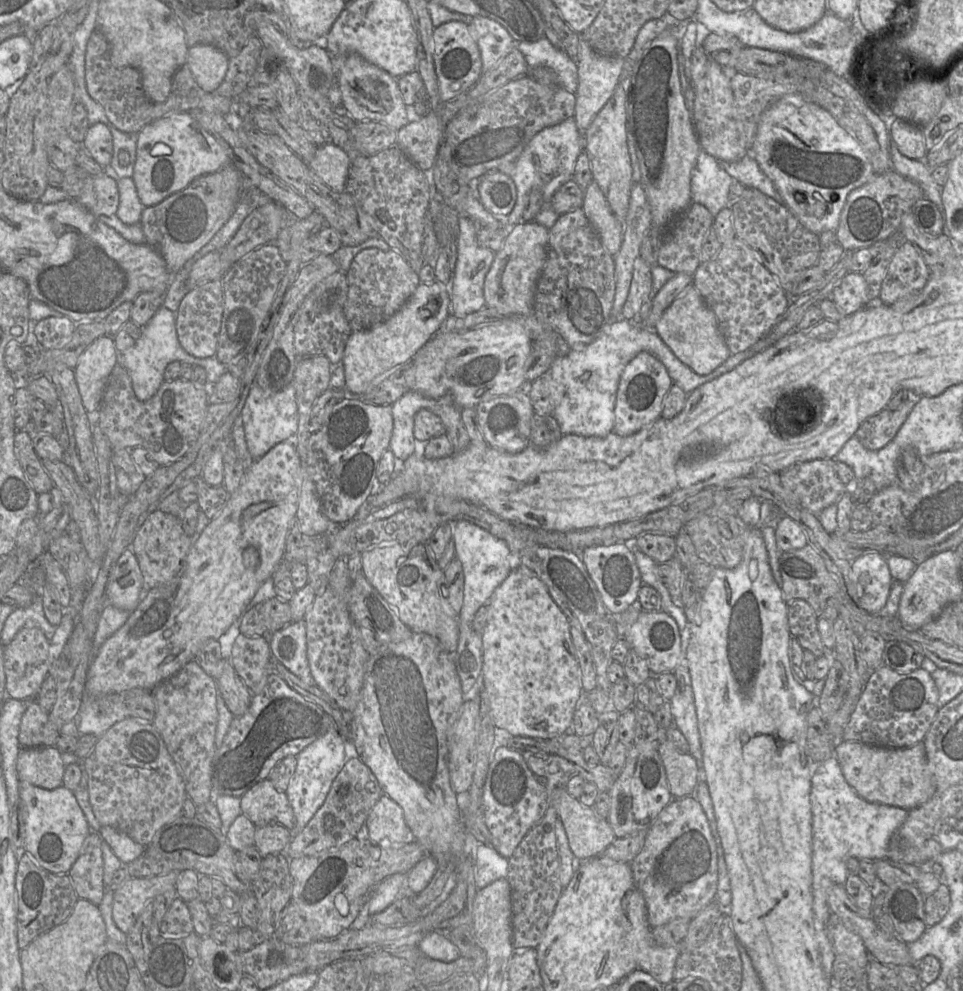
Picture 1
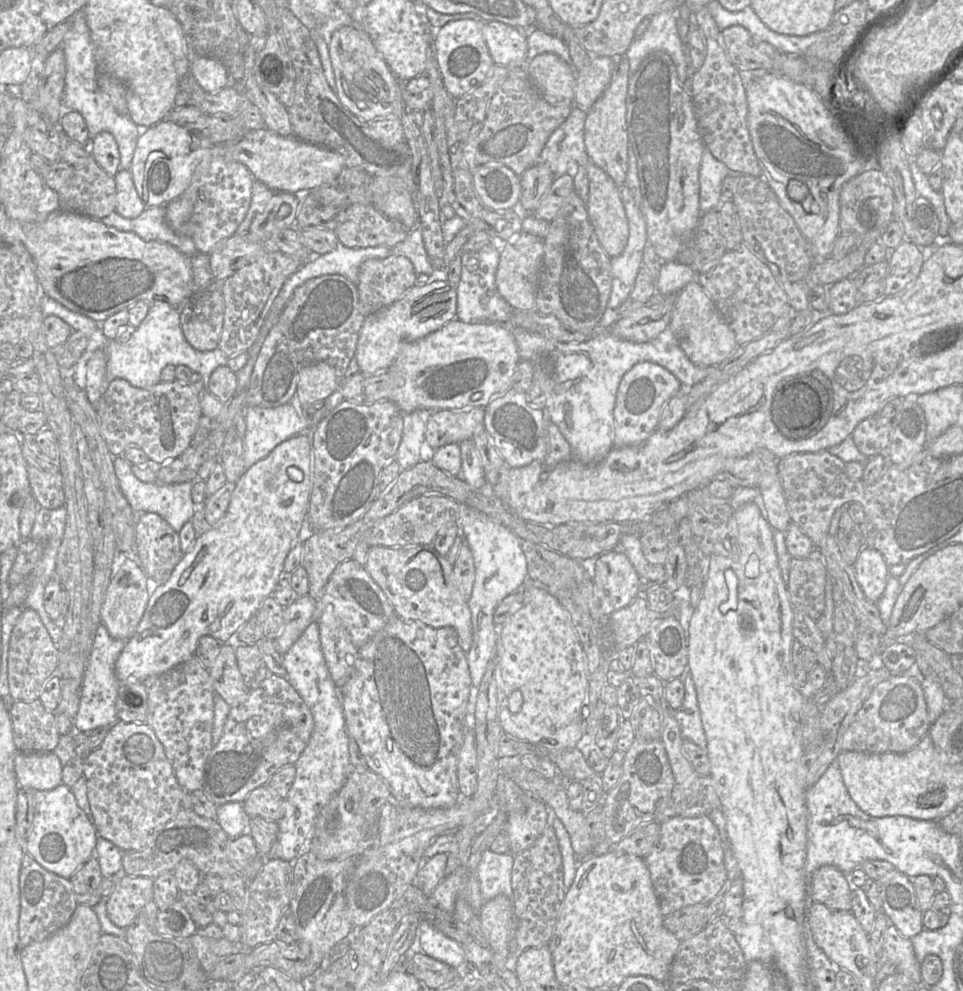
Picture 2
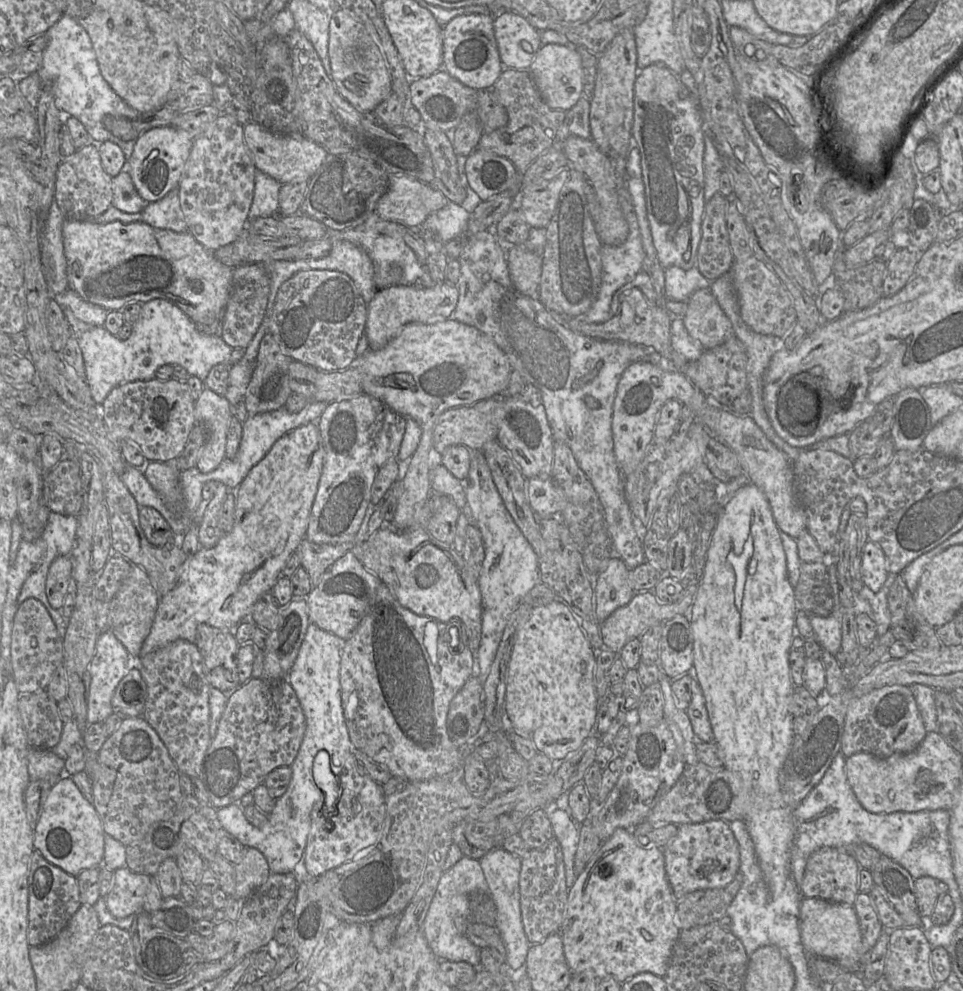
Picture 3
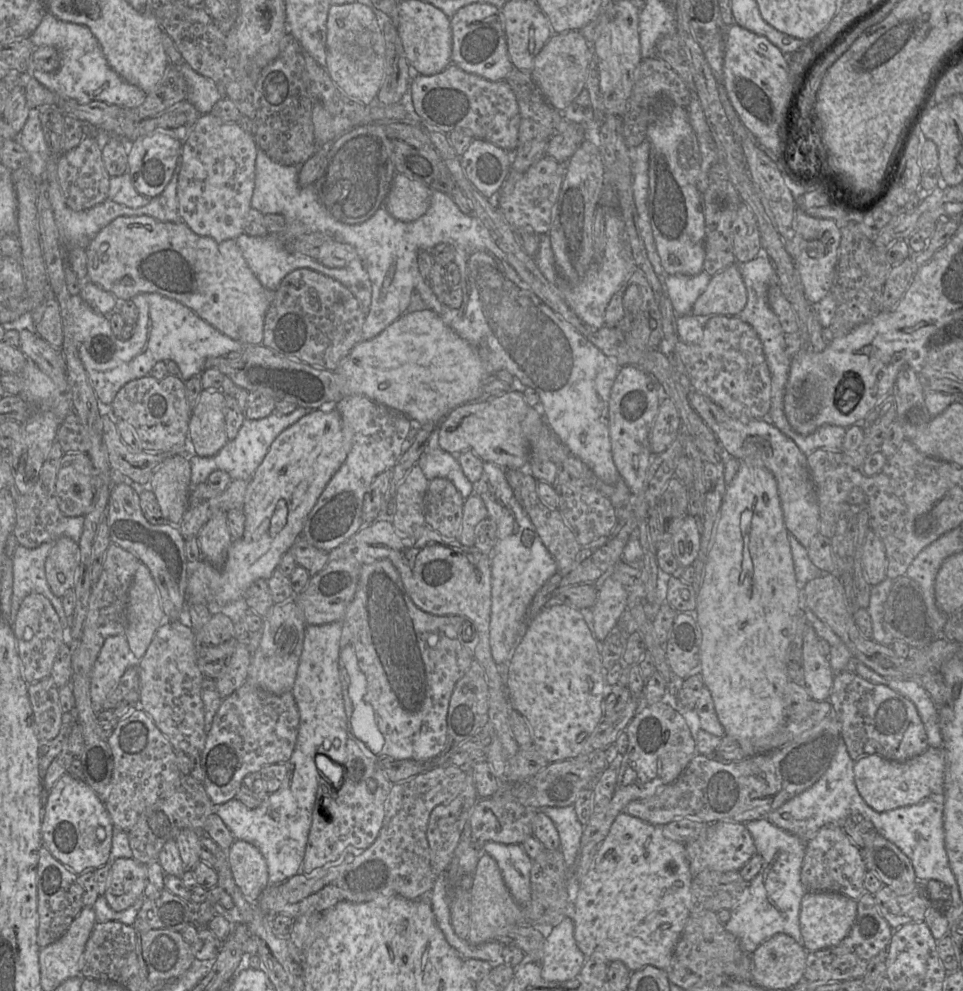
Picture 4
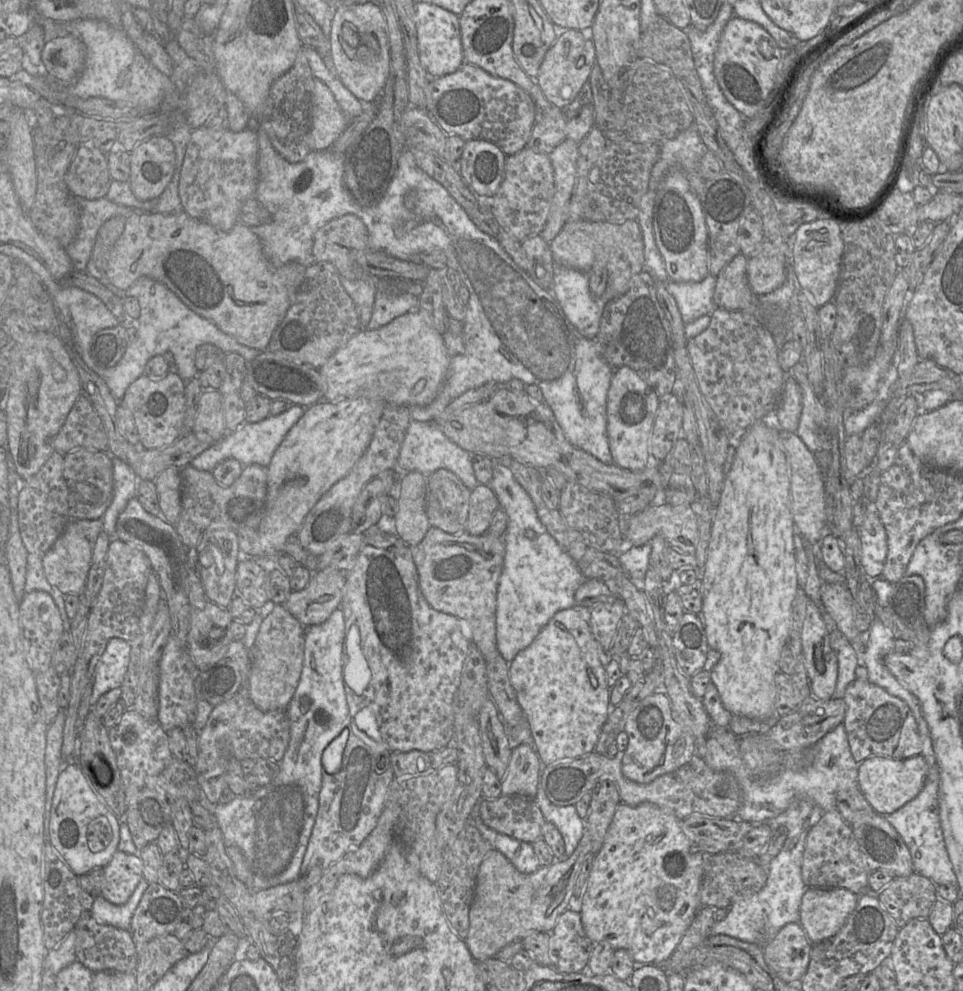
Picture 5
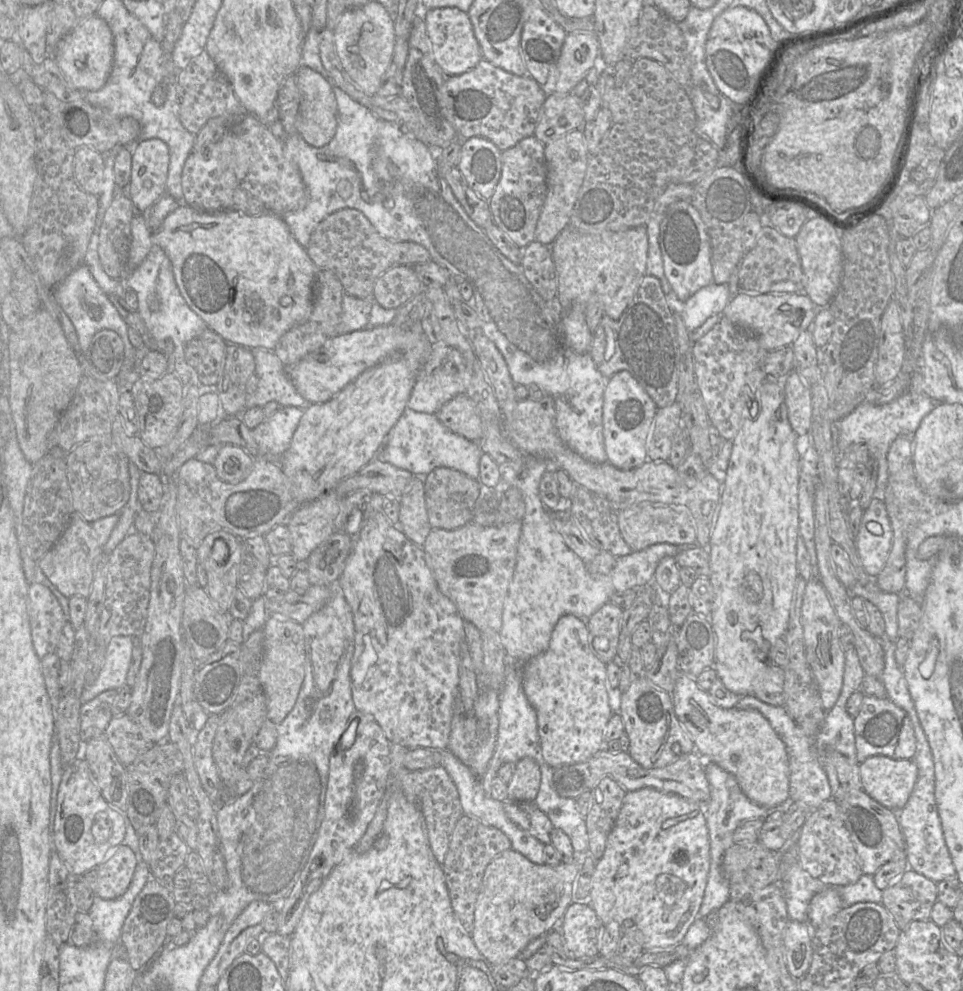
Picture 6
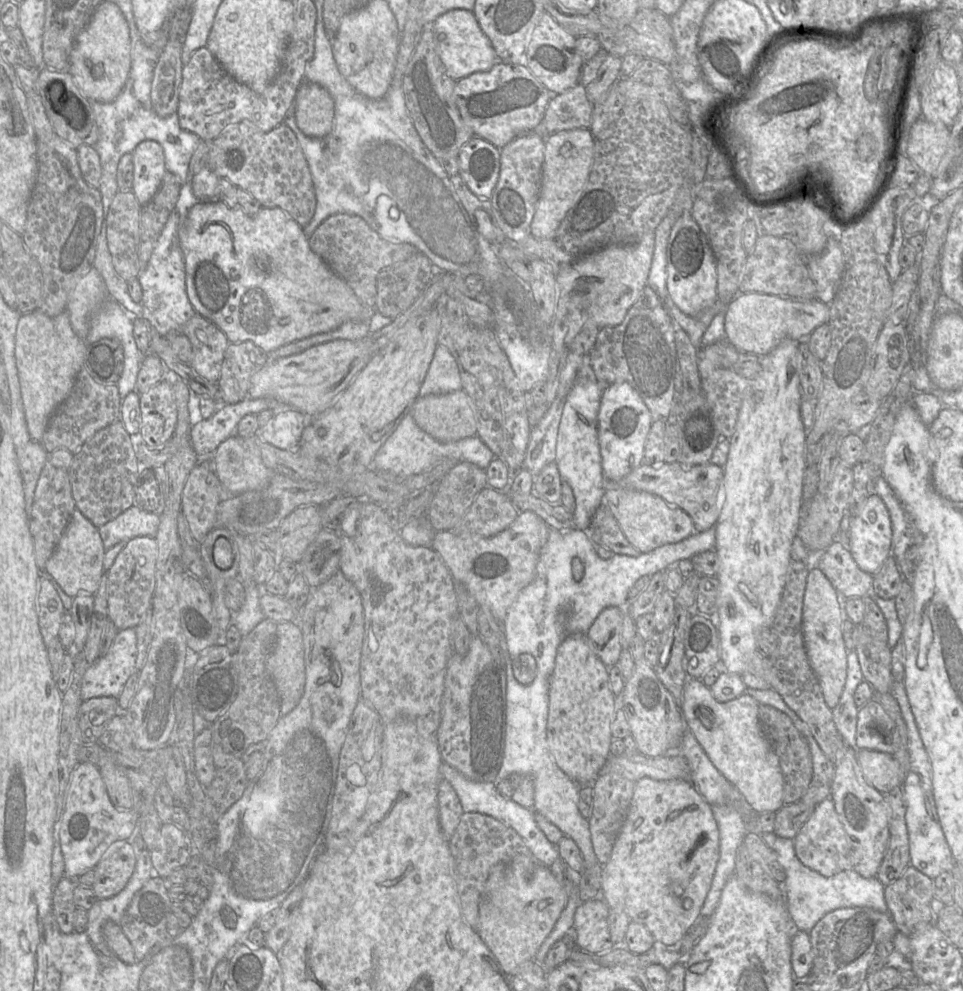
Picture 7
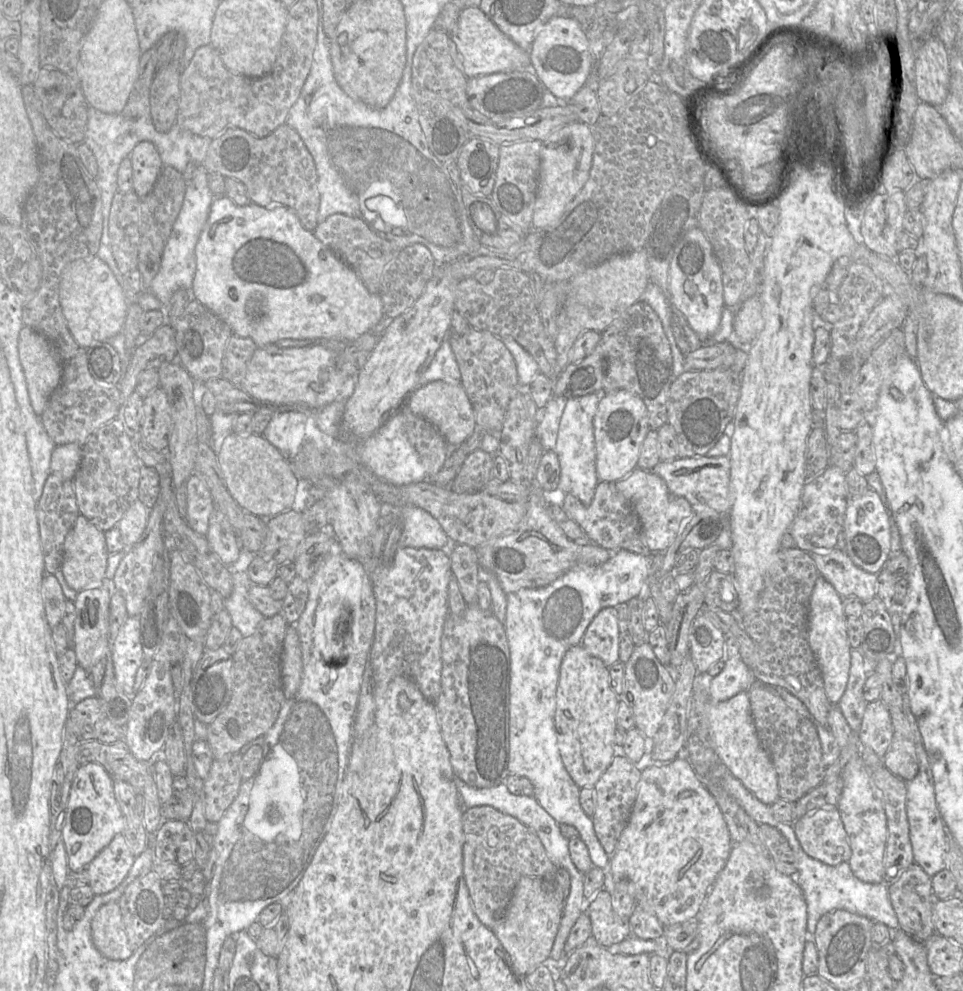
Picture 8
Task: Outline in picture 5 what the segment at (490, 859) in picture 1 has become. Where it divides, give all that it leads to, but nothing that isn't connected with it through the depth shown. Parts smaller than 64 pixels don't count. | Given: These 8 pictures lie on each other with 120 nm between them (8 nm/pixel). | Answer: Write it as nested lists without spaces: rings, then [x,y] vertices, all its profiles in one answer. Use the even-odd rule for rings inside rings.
[[[479,816],[472,822],[493,848],[501,852],[520,873],[531,874],[540,868],[531,843],[517,840],[487,827]]]

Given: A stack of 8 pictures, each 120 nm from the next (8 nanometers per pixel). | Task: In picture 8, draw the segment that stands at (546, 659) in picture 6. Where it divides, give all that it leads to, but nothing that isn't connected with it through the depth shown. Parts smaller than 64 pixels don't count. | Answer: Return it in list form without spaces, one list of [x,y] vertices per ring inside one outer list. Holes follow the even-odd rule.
[[[582,644],[569,648],[560,666],[554,726],[564,767],[579,788],[594,788],[616,753],[621,752],[614,744],[618,702],[603,661],[590,655]]]

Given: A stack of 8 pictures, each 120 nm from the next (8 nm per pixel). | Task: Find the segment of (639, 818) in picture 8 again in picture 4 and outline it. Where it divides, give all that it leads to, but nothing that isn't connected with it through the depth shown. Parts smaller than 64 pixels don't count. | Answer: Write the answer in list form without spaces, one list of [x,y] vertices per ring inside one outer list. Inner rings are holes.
[[[622,811],[613,821],[606,838],[599,844],[597,855],[588,873],[584,879],[577,884],[574,890],[574,937],[578,948],[586,958],[605,958],[608,963],[619,960],[623,962],[631,972],[636,972],[645,966],[655,966],[659,969],[666,970],[671,962],[674,948],[690,917],[689,902],[693,878],[686,856],[685,844],[666,838],[663,835],[662,826],[649,824]]]

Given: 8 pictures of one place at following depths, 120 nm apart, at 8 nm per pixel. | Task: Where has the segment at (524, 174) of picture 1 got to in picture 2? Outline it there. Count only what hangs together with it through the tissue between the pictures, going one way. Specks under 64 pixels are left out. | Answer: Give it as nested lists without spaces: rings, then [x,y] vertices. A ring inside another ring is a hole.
[[[574,105],[567,119],[549,136],[538,157],[537,163],[549,166],[555,179],[564,174],[569,174],[574,178],[577,167],[582,164],[584,159],[588,159],[584,143],[586,114],[587,112]]]

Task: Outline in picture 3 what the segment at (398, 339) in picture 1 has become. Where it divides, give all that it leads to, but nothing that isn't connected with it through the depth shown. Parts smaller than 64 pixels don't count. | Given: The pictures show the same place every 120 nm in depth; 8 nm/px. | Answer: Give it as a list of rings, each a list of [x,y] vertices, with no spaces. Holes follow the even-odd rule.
[[[444,281],[429,288],[414,288],[411,285],[393,285],[379,289],[368,303],[364,333],[369,349],[379,350],[386,346],[408,323],[433,324],[449,319],[457,306],[459,290],[456,285]]]

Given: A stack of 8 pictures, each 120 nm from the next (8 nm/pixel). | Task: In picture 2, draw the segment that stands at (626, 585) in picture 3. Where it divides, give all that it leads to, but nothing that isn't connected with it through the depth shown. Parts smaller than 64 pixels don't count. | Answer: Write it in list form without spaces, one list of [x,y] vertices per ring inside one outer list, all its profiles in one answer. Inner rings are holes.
[[[617,546],[597,557],[594,584],[601,612],[606,616],[628,606],[640,595],[639,575]]]

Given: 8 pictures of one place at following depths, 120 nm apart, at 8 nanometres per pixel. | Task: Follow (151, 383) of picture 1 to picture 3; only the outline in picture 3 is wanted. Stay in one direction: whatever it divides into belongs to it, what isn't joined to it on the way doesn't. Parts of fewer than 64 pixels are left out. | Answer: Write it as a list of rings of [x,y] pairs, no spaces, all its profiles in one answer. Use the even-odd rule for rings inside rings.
[[[159,298],[142,304],[139,319],[127,340],[120,340],[100,326],[83,332],[78,336],[78,343],[86,368],[87,384],[98,406],[102,405],[113,388],[137,380],[151,380],[163,365],[180,365],[190,376],[196,376],[204,383],[210,369],[228,363],[233,351],[221,336],[201,332],[178,306]]]

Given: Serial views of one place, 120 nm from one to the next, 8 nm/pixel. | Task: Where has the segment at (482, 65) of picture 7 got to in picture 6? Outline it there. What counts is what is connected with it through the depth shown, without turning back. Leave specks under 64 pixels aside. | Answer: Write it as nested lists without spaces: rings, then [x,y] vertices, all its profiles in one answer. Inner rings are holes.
[[[454,7],[434,8],[426,12],[424,22],[435,62],[446,77],[461,75],[473,69],[482,59],[482,52],[466,12]]]

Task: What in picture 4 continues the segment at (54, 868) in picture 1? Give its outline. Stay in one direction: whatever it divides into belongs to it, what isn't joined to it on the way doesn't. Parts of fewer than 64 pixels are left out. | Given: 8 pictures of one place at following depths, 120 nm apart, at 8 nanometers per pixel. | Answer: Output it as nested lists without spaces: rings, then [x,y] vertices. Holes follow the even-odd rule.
[[[63,774],[48,792],[42,818],[42,843],[50,853],[77,875],[95,871],[110,862],[114,824],[104,802],[84,779]]]

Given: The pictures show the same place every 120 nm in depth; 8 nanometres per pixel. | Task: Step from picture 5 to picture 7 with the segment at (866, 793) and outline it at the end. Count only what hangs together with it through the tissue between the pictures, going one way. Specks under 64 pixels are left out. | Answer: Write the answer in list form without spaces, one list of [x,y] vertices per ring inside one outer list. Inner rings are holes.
[[[864,749],[857,751],[857,759],[865,781],[883,795],[902,788],[907,772],[892,755]]]

